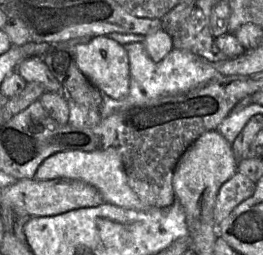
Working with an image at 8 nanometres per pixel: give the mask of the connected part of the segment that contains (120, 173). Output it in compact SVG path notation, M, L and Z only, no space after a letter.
M108 148L106 150L97 150L97 151L92 151L92 152L84 152L84 151L63 151L63 152L58 152L55 153L51 156L49 156L48 158L46 158L38 167L36 174L35 174L35 178L37 180L51 180L51 179L56 179L56 178L68 178L68 179L74 179L74 180L79 180L79 181L83 181L87 184L92 185L93 187L95 187L101 194L104 203L109 203L115 206L119 206L122 208L126 208L126 209L132 209L132 210L138 210L138 211L149 211L152 208L158 208L158 207L150 207L148 205L146 205L145 203L143 203L139 197L136 195L136 193L130 188L129 184L128 184L128 180L127 180L127 176L124 170L124 166L123 166L123 162L122 162L122 158L119 154L119 152L115 149L115 148Z

